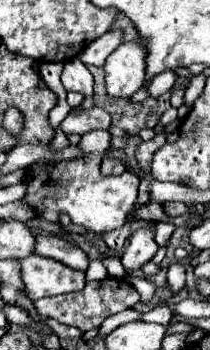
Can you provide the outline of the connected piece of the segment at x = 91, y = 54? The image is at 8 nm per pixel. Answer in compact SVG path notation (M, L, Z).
M110 31L110 33L104 33L100 35L98 39L90 41L90 45L86 45L86 49L82 49L82 55L80 61L86 63L86 65L96 65L96 67L102 67L106 57L122 43L122 33L120 31Z

